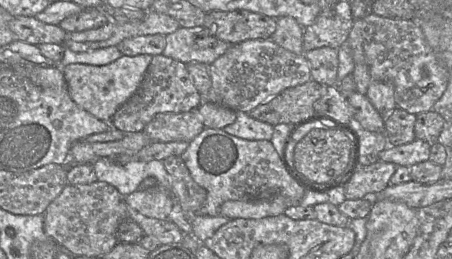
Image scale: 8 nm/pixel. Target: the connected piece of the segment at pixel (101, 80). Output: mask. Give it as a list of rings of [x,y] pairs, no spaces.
[[[122,55],[104,66],[69,64],[63,68],[66,88],[72,101],[99,120],[110,122],[116,110],[138,89],[152,60],[150,55]]]

